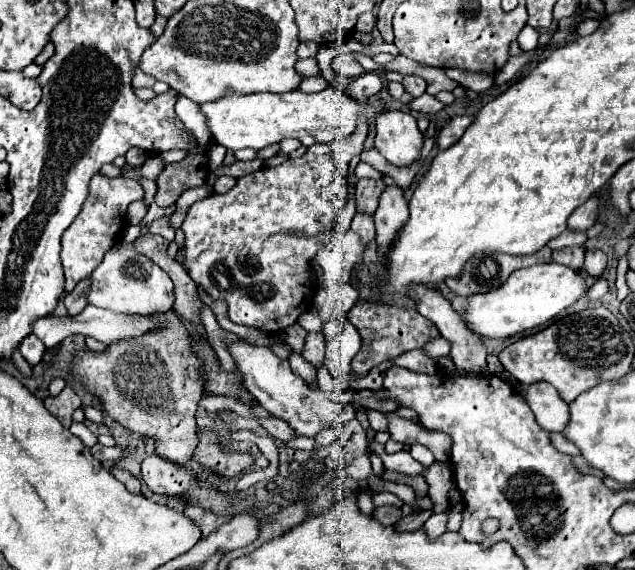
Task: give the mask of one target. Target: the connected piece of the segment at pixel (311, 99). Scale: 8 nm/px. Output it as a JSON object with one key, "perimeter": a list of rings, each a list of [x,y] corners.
{"perimeter":[[[329,79],[327,83],[329,87],[317,93],[289,91],[285,95],[227,95],[225,99],[201,105],[201,109],[207,115],[207,125],[215,141],[233,151],[245,147],[263,149],[283,139],[299,139],[305,147],[315,143],[331,143],[335,139],[349,137],[355,131],[359,119],[363,119],[367,125],[373,125],[383,111],[391,109],[379,97],[367,101],[351,99],[345,87],[335,85],[335,79]]]}

